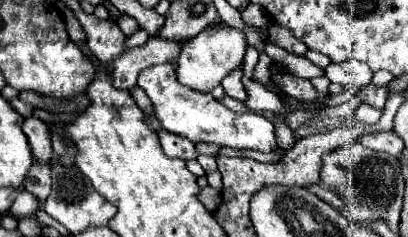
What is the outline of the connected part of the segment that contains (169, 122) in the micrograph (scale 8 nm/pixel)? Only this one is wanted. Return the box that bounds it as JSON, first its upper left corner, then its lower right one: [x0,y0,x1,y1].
[138,63,276,153]

